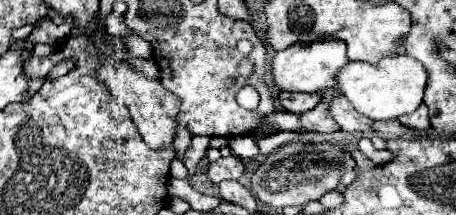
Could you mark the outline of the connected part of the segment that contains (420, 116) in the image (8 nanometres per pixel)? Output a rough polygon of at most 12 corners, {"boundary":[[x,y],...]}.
{"boundary":[[424,103],[398,119],[414,131],[428,131],[430,119]]}

